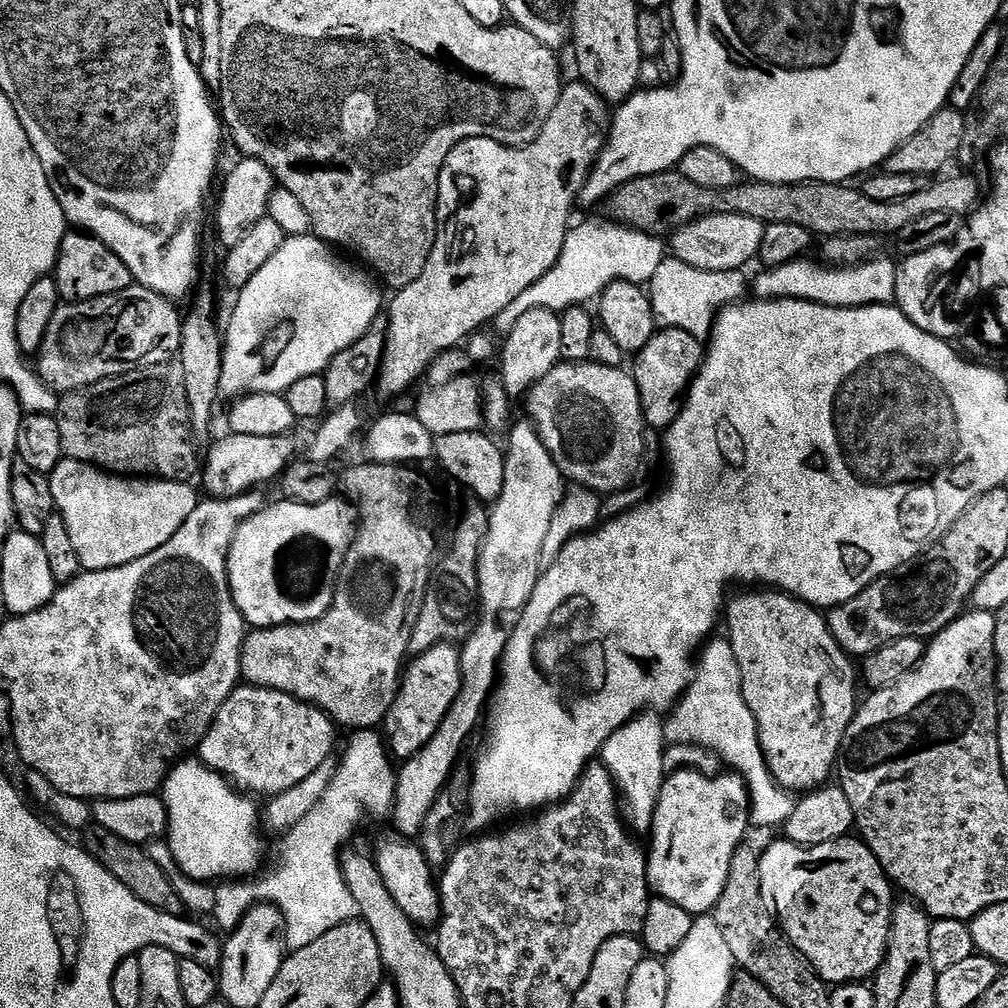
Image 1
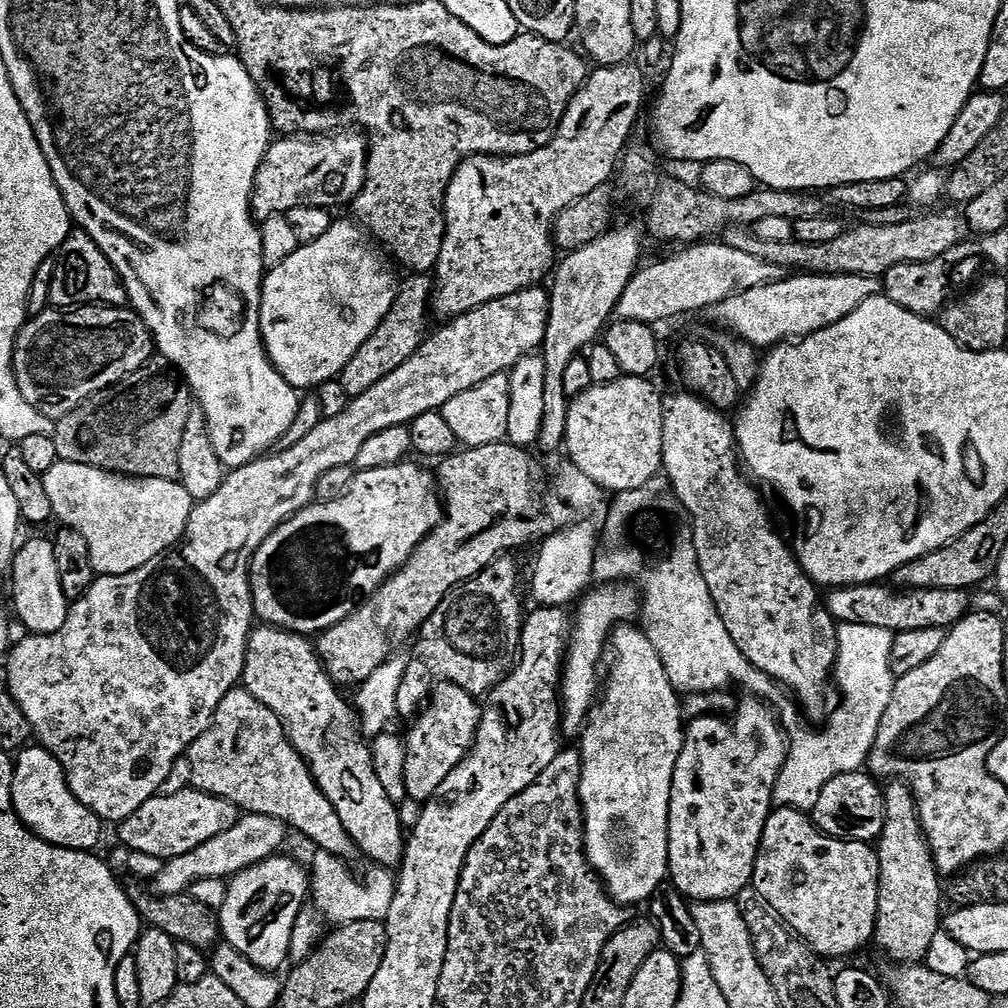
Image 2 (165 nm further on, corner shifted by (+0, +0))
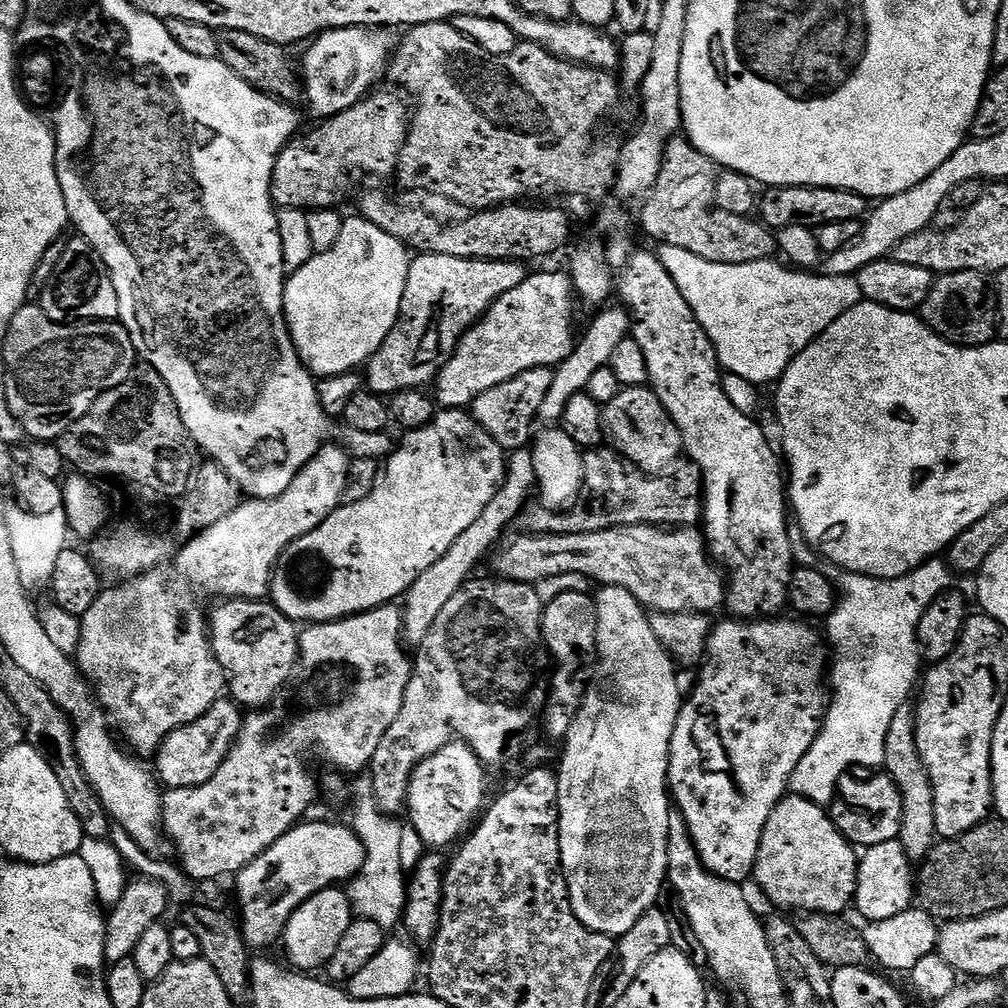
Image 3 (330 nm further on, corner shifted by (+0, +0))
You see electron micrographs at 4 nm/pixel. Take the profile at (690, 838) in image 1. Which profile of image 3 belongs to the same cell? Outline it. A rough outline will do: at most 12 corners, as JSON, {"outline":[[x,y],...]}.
{"outline":[[800,618],[708,637],[668,759],[706,870],[755,873],[819,738],[830,652]]}

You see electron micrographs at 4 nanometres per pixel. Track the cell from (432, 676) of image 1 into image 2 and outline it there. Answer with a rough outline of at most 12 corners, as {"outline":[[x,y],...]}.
{"outline":[[437,683],[406,733],[407,799],[431,801],[476,742],[481,705]]}

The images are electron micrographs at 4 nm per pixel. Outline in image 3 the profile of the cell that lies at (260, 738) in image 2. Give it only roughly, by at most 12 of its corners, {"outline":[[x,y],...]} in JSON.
{"outline":[[221,698],[174,730],[154,757],[165,789],[218,774],[242,727]]}

